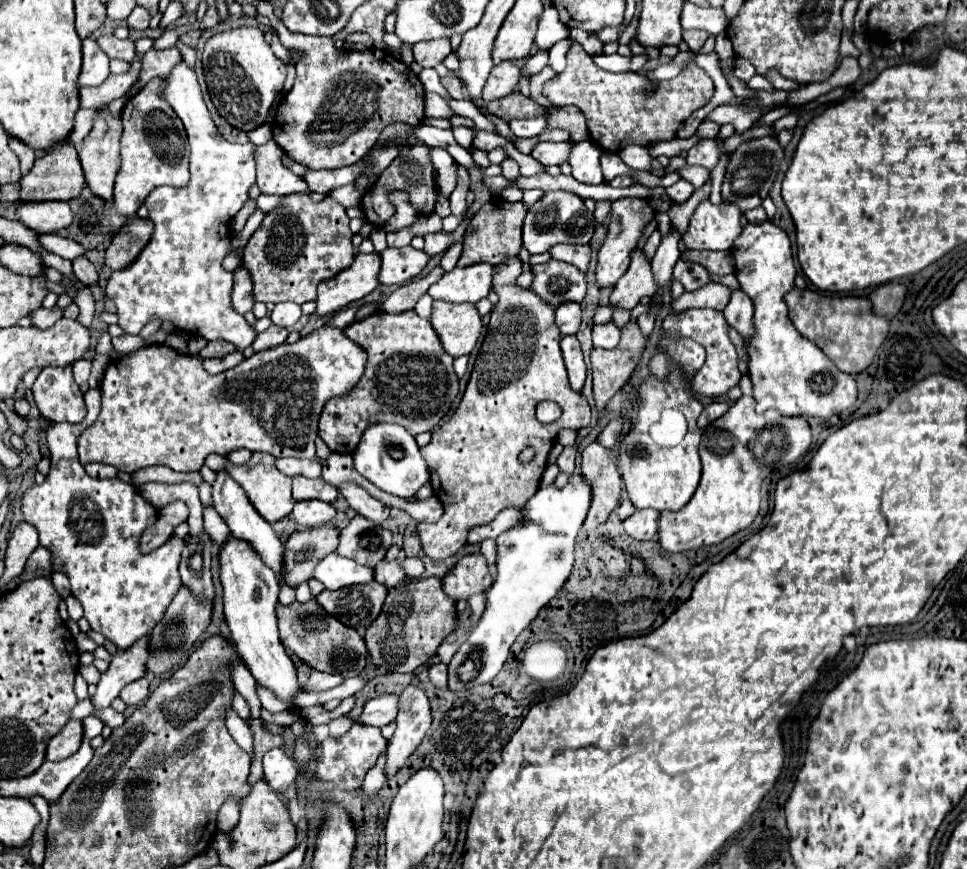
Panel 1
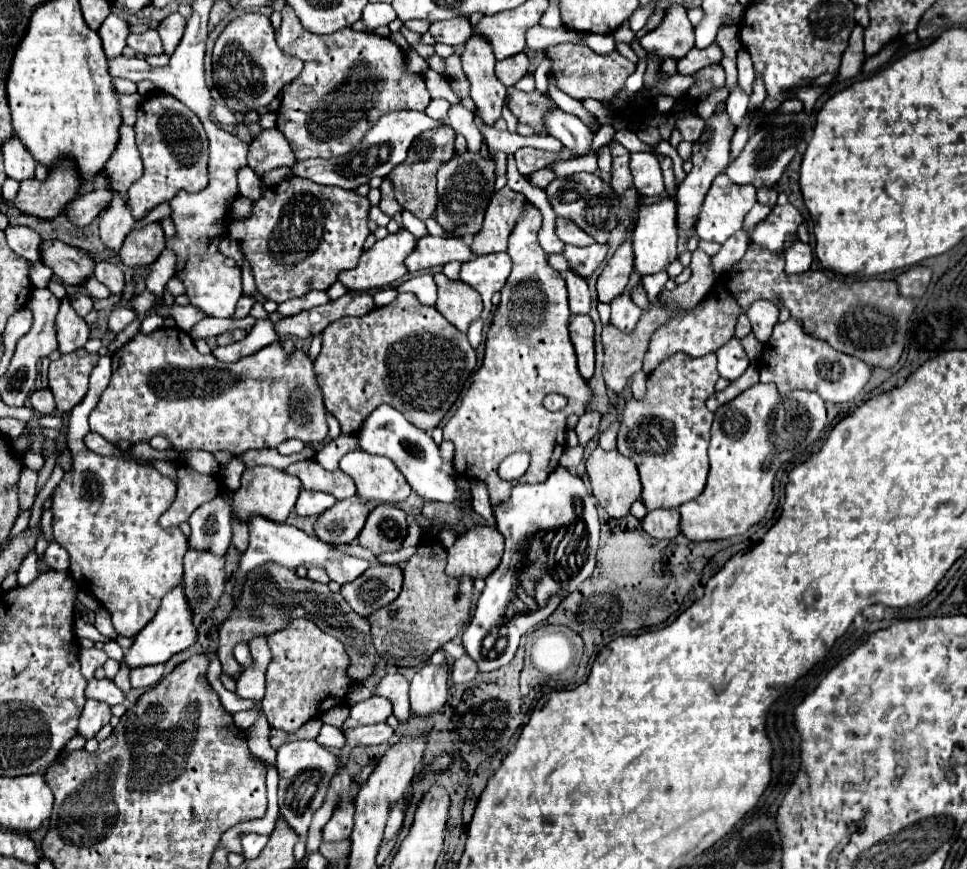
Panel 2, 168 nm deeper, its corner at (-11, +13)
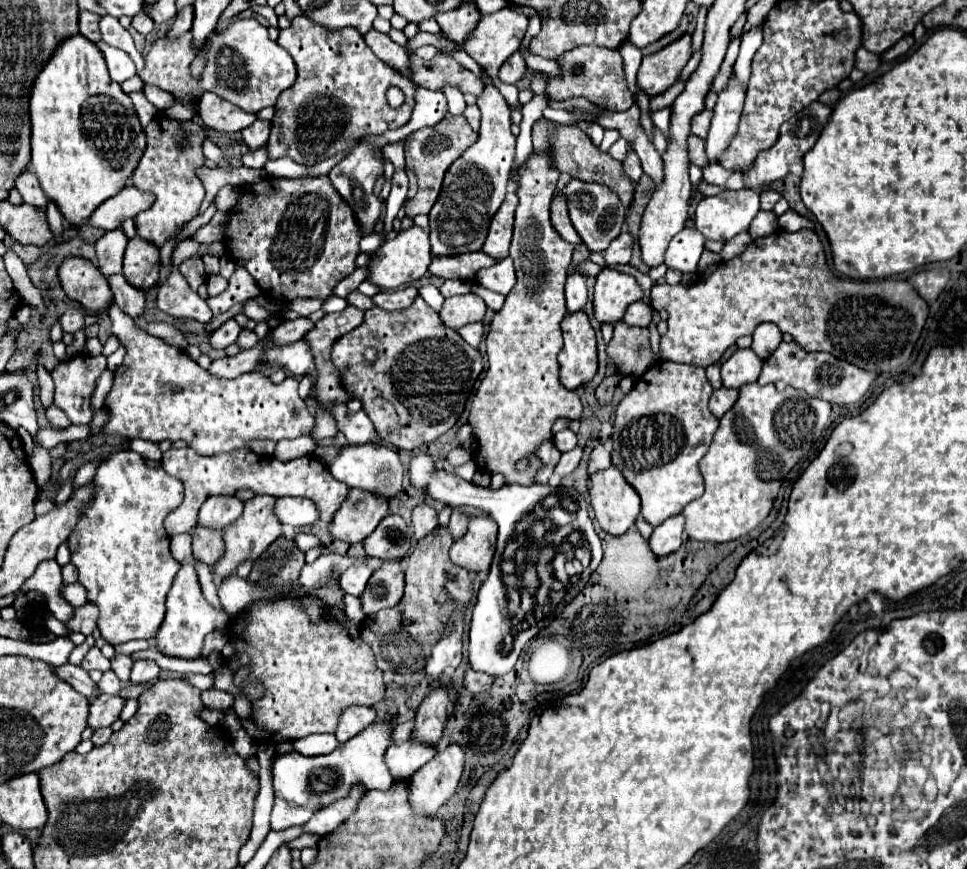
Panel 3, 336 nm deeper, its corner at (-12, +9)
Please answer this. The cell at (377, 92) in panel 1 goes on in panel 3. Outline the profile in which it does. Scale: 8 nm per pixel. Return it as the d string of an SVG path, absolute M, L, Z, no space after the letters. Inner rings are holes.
M298 15L290 21L288 29L280 29L276 43L292 55L298 69L298 79L290 89L282 91L282 95L278 97L276 115L272 119L272 131L268 139L270 159L290 157L300 165L316 165L320 161L326 161L338 155L340 151L352 149L358 143L358 139L364 135L370 135L370 133L376 135L388 129L398 129L410 121L412 109L416 105L416 99L414 99L416 85L404 79L400 73L396 73L390 65L380 61L372 53L372 49L364 43L364 37L360 35L358 29L346 27L346 31L338 31L338 35L330 35L330 31L322 31L322 27L318 27L316 23L310 23L306 15ZM388 85L398 85L404 91L406 99L398 109L392 109L384 99Z

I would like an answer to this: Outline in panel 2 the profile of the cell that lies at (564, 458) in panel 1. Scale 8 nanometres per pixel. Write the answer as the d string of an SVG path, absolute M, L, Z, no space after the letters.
M587 410L583 417L579 417L579 423L577 423L575 431L577 431L577 435L579 435L581 447L585 447L587 441L597 435L600 421L601 415L597 411L592 410Z

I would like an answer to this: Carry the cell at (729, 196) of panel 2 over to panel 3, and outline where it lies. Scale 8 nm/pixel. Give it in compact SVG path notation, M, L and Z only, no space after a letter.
M726 189L716 197L704 197L698 207L696 207L696 229L712 241L730 241L732 237L736 237L742 231L748 231L752 219L756 217L756 213L760 211L760 195L754 193L752 189Z

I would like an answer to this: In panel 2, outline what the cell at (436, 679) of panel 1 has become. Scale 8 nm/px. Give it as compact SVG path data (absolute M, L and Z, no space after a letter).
M463 655L461 659L457 659L451 667L451 677L455 683L473 681L477 677L477 673L479 673L477 663L473 663L473 659L469 659L469 655Z

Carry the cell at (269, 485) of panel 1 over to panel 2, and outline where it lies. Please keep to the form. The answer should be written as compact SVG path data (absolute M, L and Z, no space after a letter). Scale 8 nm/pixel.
M247 467L241 479L241 489L233 495L233 515L247 523L251 519L251 515L261 515L269 521L275 523L285 523L289 513L295 507L297 495L301 491L301 483L297 477L281 471L281 469L273 469L273 467Z

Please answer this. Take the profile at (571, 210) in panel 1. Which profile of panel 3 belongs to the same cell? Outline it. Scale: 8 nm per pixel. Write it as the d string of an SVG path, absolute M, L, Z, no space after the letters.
M570 179L564 189L556 191L556 195L562 195L566 199L572 225L590 251L604 251L610 245L610 241L620 235L626 217L626 207L618 199L618 195L610 191L610 187L598 183L586 183L580 179Z

